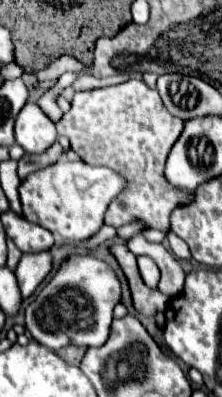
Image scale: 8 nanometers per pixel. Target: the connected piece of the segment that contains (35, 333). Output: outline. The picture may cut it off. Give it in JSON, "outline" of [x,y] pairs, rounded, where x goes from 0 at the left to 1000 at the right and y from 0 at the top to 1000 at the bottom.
{"outline":[[[320,645],[248,700],[113,776],[131,841],[230,882],[329,872],[464,872],[491,846],[509,776],[545,756],[545,715],[518,685],[428,645]]]}

